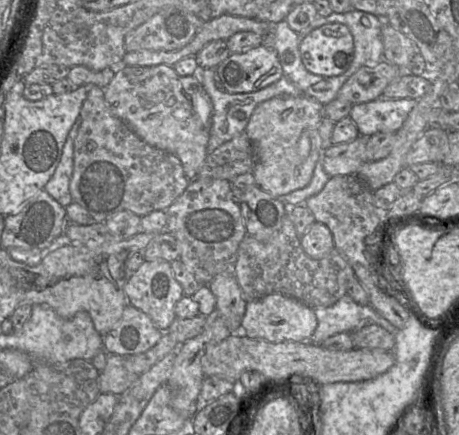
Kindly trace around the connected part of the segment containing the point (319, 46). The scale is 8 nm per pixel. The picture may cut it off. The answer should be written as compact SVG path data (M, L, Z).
M344 24L323 25L300 40L300 55L304 67L315 75L342 75L354 57L353 36Z

